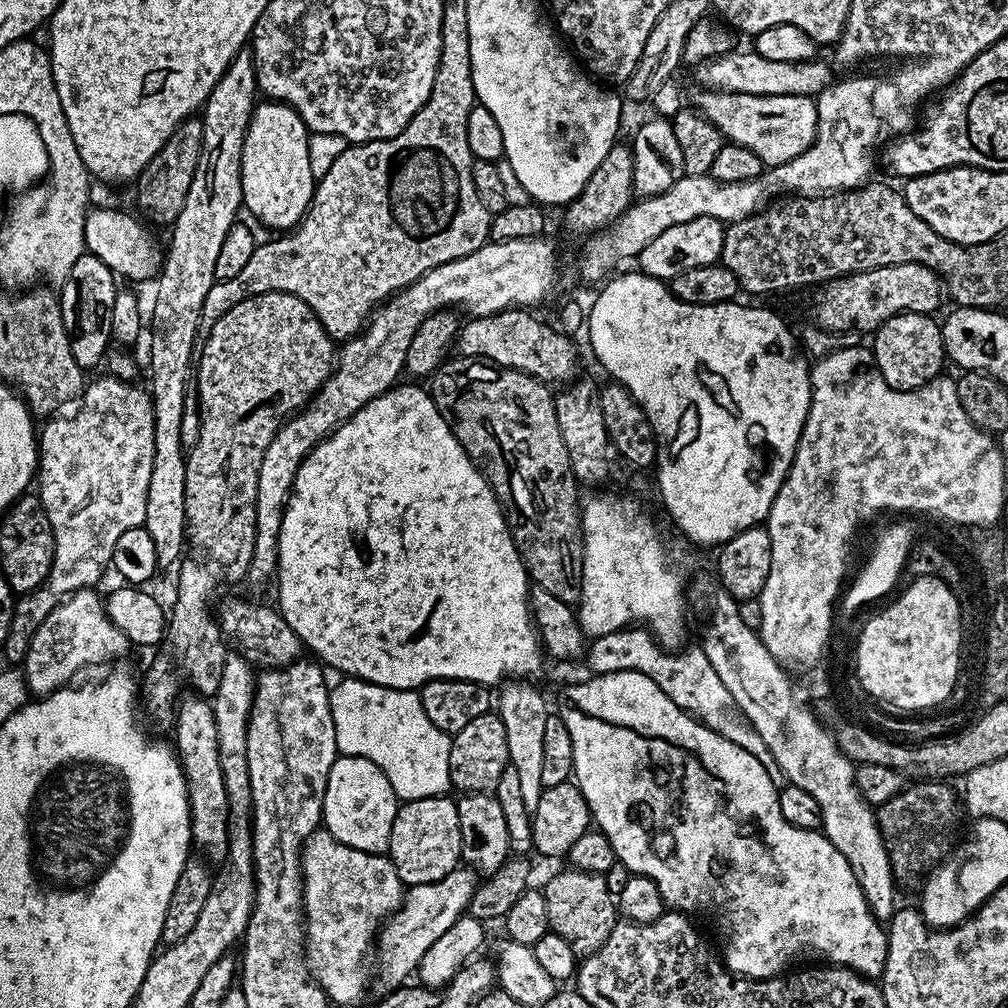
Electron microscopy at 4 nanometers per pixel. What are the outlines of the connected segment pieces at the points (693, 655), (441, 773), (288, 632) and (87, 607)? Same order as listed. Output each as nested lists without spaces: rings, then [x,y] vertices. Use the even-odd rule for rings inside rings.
[[[629,626],[618,632],[595,637],[587,645],[586,661],[588,660],[588,668],[592,671],[589,673],[596,676],[605,676],[611,672],[646,674],[646,678],[655,682],[682,711],[695,716],[700,723],[722,738],[745,746],[759,745],[759,734],[752,731],[734,698],[730,698],[730,690],[726,690],[722,678],[718,678],[714,666],[710,666],[710,658],[706,658],[703,647],[686,648],[669,650],[657,643],[647,627]]]
[[[344,678],[341,681],[341,684],[337,688],[333,687],[330,692],[337,753],[341,756],[365,756],[367,760],[374,762],[384,771],[390,786],[401,801],[445,795],[450,788],[452,736],[438,730],[438,726],[434,726],[434,722],[426,718],[419,691],[367,684],[365,680],[355,678]]]
[[[224,600],[218,604],[218,623],[221,635],[227,640],[233,653],[244,657],[249,665],[257,664],[257,669],[271,670],[286,668],[296,663],[302,656],[302,645],[298,634],[291,628],[275,607],[256,608],[242,600]]]
[[[96,590],[76,592],[38,626],[22,665],[24,680],[33,697],[43,698],[51,692],[59,692],[71,685],[83,668],[120,660],[130,651],[128,639],[110,622],[105,601],[98,593]]]

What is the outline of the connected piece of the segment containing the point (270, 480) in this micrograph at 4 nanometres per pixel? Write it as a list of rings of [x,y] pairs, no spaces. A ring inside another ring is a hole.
[[[539,235],[528,240],[489,242],[454,262],[446,262],[422,274],[422,278],[401,288],[375,309],[362,331],[347,341],[341,352],[339,349],[327,382],[284,427],[277,430],[274,442],[270,442],[266,454],[262,454],[256,495],[256,533],[247,583],[264,584],[276,576],[284,507],[288,505],[292,483],[304,459],[340,425],[358,414],[366,402],[378,398],[401,379],[410,338],[414,338],[414,330],[422,326],[426,317],[456,306],[452,304],[464,304],[465,310],[473,312],[471,315],[476,318],[515,308],[528,310],[531,304],[540,304],[551,294],[556,284],[556,248],[544,239]]]

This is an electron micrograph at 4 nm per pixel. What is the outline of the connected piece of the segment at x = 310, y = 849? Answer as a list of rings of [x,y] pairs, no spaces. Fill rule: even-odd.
[[[317,830],[309,836],[300,857],[300,871],[304,878],[304,954],[311,979],[324,988],[333,1005],[352,1004],[364,992],[366,946],[377,935],[378,925],[387,921],[403,902],[405,885],[387,855],[354,850],[337,842],[326,830]]]

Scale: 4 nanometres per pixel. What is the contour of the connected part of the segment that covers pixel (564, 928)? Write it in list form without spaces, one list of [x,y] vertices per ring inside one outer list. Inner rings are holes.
[[[567,871],[550,877],[548,885],[543,885],[548,926],[570,942],[577,958],[583,958],[594,954],[606,942],[606,938],[610,938],[610,930],[618,923],[618,904],[610,890],[606,890],[603,875]]]

